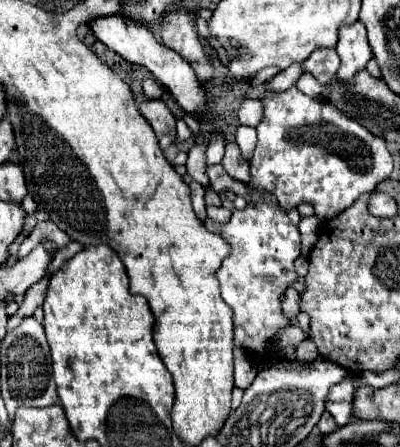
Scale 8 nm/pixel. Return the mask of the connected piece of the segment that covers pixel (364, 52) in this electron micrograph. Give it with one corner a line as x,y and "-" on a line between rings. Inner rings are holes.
361,21
339,29
339,43
335,49
341,59
341,67
337,71
337,79
341,83
351,83
351,79
355,79
355,73
365,69
369,59
373,57

